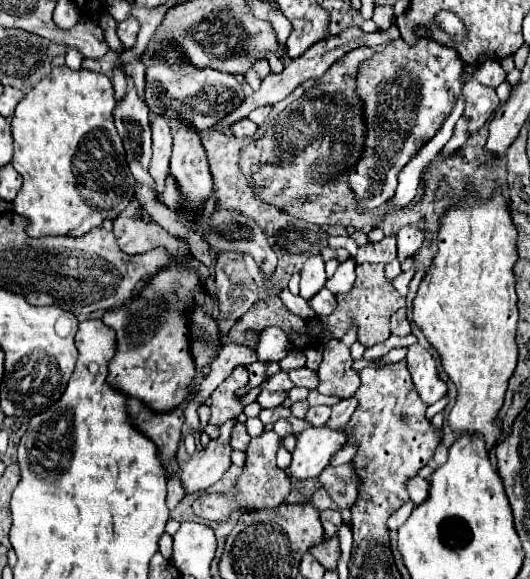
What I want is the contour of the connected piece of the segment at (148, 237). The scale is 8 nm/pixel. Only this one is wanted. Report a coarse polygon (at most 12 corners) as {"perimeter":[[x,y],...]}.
{"perimeter":[[127,208],[113,220],[125,254],[164,246],[175,256],[189,255],[187,244],[157,222],[141,220]]}

